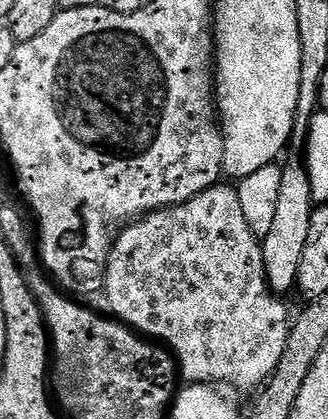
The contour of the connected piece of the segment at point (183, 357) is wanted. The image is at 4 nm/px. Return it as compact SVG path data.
M219 183L208 187L208 191L200 191L192 199L188 199L179 205L173 205L171 209L158 209L155 213L148 213L141 219L135 219L125 226L113 238L110 247L110 258L106 264L106 284L104 286L104 298L110 304L109 312L124 325L155 342L168 347L169 352L176 358L177 368L183 382L195 385L217 383L219 386L231 385L234 389L261 390L277 369L292 322L292 313L286 310L286 305L281 296L270 291L270 284L264 271L264 255L262 243L252 233L248 222L244 219L243 208L240 207L240 195L237 188L230 183Z

